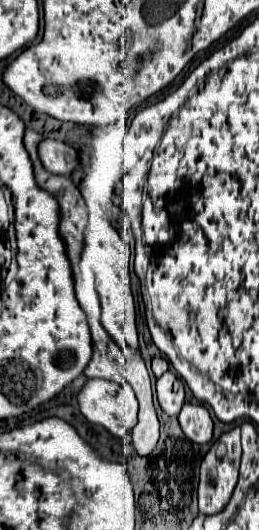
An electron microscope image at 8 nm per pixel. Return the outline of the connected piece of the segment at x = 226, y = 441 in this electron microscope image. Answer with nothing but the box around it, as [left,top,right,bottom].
[198,428,240,514]

